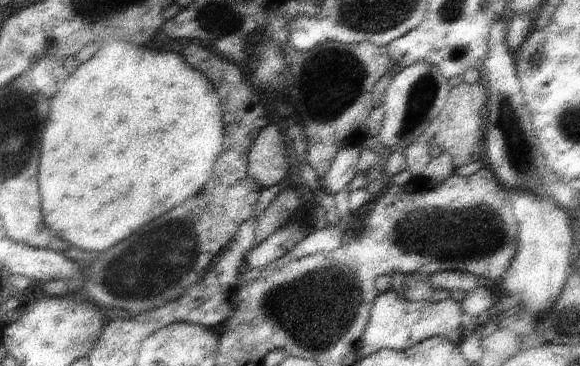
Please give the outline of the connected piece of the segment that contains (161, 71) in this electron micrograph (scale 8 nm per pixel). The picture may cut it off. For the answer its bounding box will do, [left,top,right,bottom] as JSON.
[38,40,224,252]

